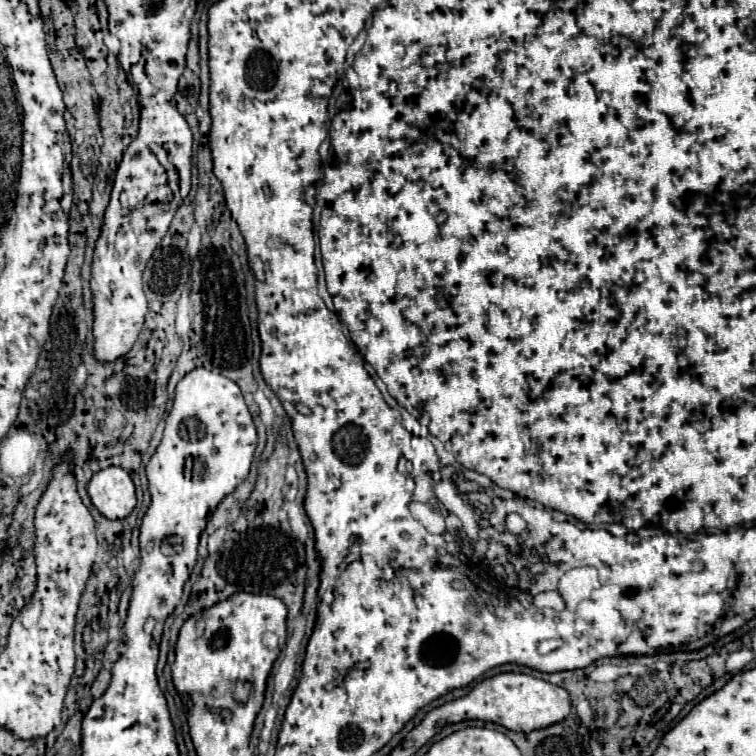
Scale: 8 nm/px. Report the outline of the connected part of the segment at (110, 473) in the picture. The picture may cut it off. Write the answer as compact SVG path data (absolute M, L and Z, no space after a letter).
M117 466L99 470L91 478L87 492L93 506L109 520L121 520L129 516L137 504L131 476Z

